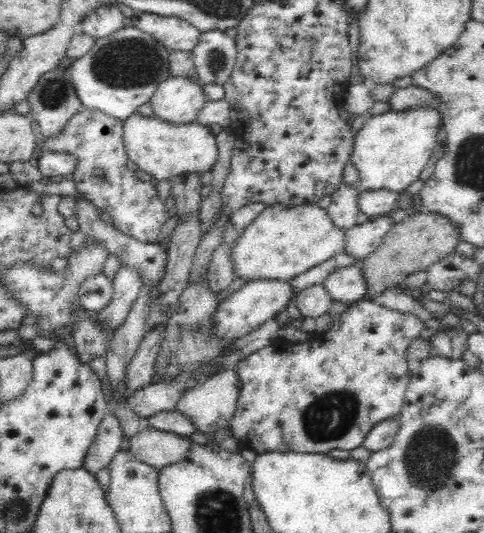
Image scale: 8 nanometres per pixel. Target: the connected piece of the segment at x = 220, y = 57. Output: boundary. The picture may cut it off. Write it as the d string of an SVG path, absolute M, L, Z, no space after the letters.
M217 29L200 32L191 56L200 84L221 84L236 65L234 38Z

